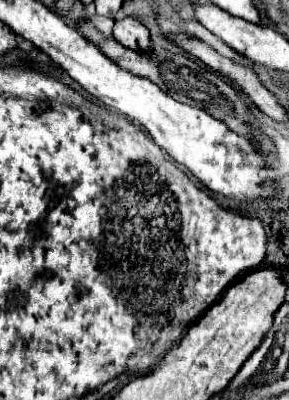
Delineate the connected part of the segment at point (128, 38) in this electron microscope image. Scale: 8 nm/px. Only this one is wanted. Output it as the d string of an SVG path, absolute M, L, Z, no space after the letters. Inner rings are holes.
M124 17L124 19L116 19L114 23L114 31L112 31L114 39L118 43L122 43L124 47L130 49L140 49L146 51L150 49L150 33L148 29L134 17Z

